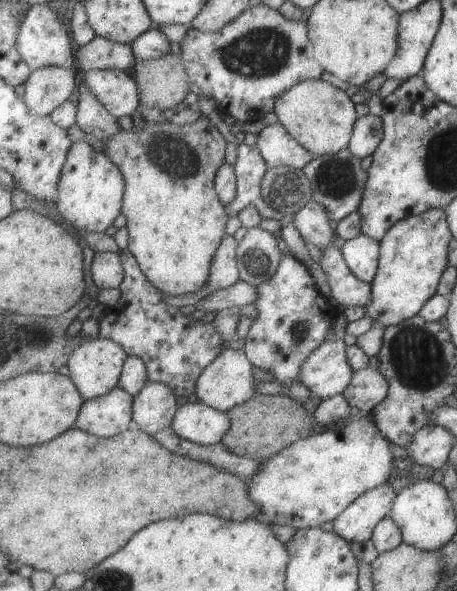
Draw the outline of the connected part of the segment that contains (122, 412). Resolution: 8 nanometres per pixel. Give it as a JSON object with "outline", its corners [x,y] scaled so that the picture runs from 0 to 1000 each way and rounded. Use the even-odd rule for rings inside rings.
{"outline":[[[260,653],[219,673],[193,675],[164,721],[219,741],[258,738],[289,714],[293,677],[289,665]]]}

